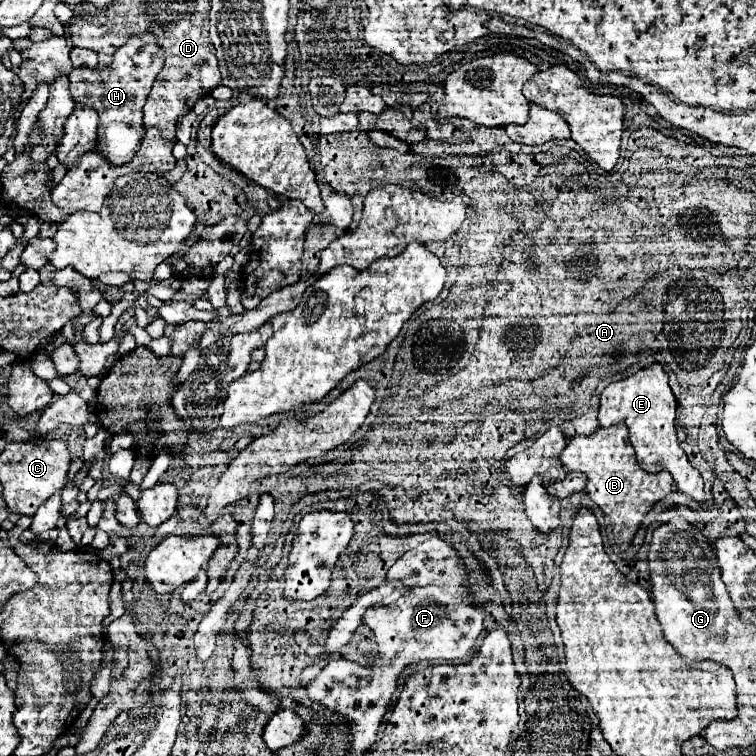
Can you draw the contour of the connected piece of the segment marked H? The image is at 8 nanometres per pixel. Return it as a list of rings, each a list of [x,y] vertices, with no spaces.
[[[129,38],[127,44],[119,46],[113,54],[113,62],[103,68],[75,68],[71,72],[69,92],[75,104],[85,104],[99,114],[97,128],[97,152],[101,152],[109,164],[123,166],[133,160],[143,136],[143,106],[149,96],[149,90],[161,72],[165,60],[161,46],[155,42],[143,42],[141,38]]]

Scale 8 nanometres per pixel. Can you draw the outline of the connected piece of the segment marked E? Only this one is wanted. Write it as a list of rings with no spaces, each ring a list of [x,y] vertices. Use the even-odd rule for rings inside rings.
[[[653,364],[645,370],[639,370],[637,374],[623,378],[619,382],[609,384],[601,392],[601,406],[599,406],[599,424],[603,428],[609,428],[613,424],[623,422],[629,430],[629,440],[635,448],[637,462],[639,466],[649,472],[657,474],[661,470],[667,470],[679,492],[691,496],[697,504],[703,508],[705,504],[705,492],[703,492],[703,480],[699,472],[689,464],[685,452],[681,450],[677,442],[677,432],[675,432],[675,396],[667,384],[667,374],[659,364]]]

